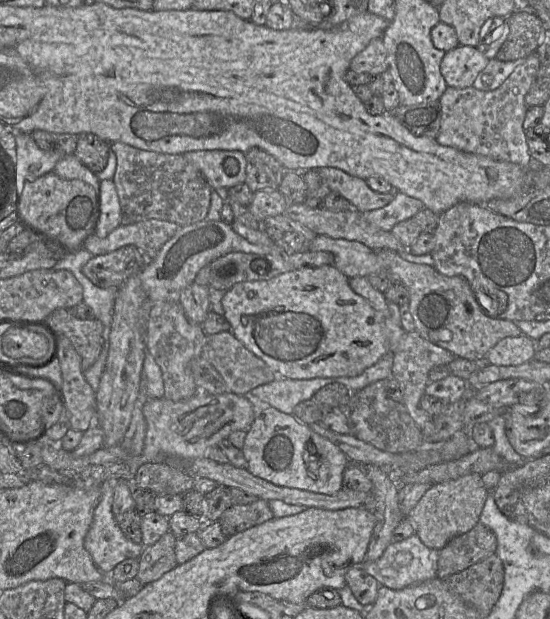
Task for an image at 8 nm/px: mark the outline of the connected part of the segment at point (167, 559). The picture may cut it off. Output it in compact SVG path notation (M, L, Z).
M169 530L152 545L143 548L136 575L143 585L158 580L176 565L175 535Z

